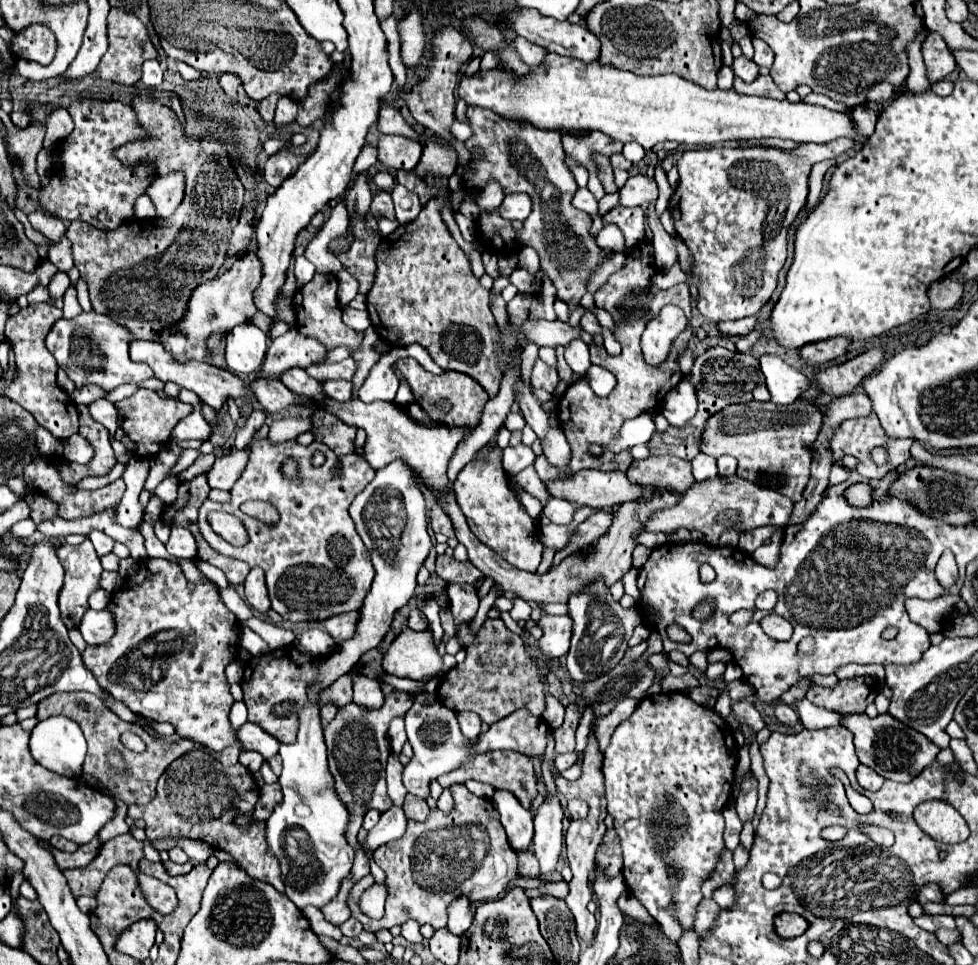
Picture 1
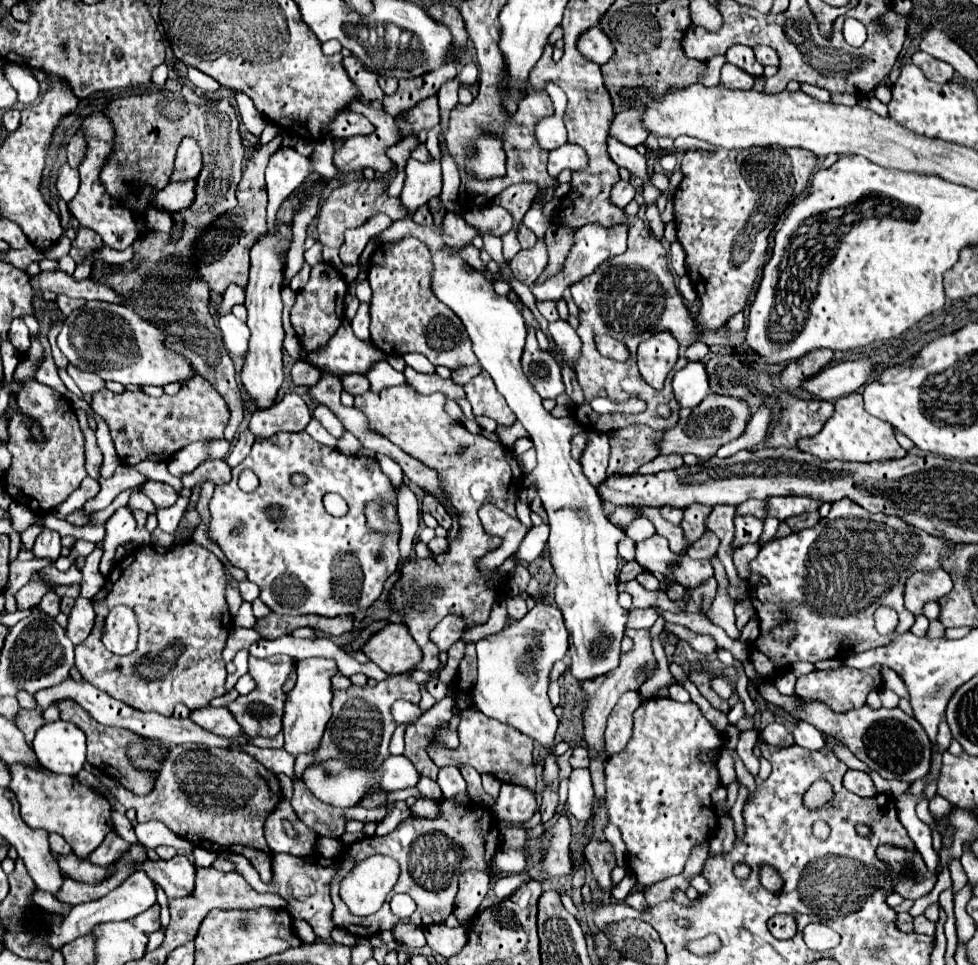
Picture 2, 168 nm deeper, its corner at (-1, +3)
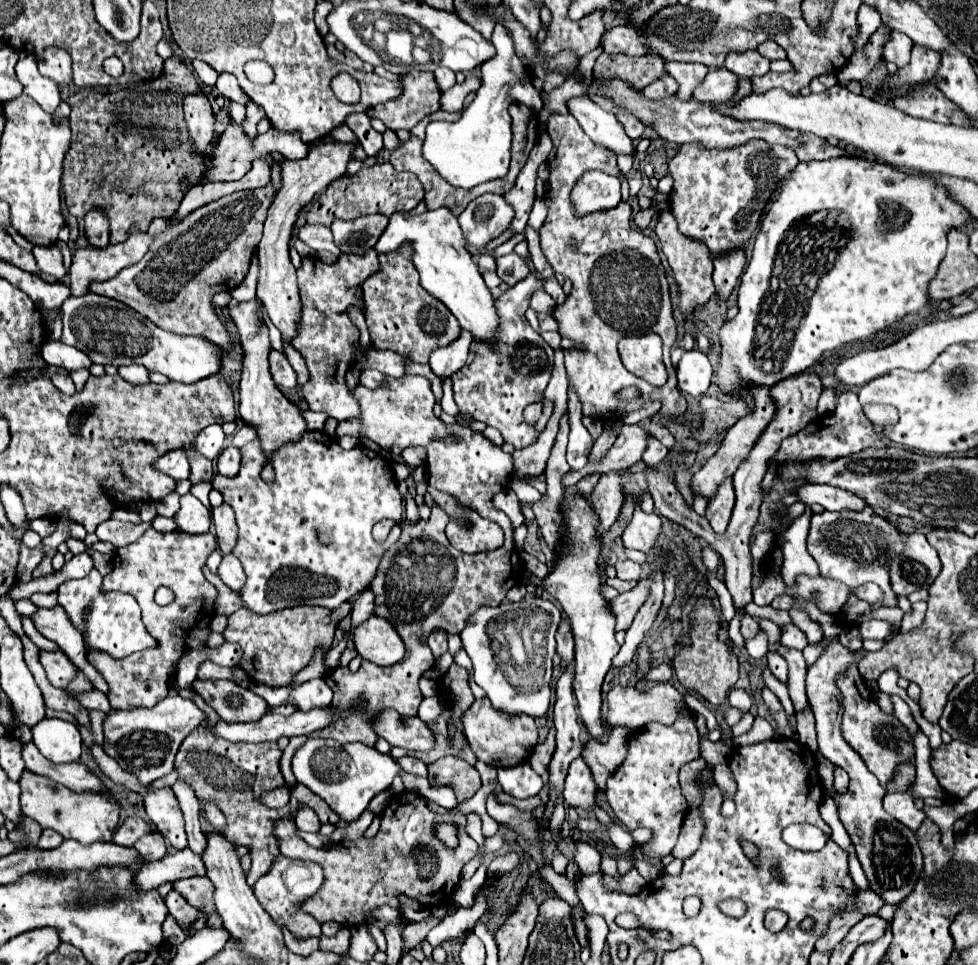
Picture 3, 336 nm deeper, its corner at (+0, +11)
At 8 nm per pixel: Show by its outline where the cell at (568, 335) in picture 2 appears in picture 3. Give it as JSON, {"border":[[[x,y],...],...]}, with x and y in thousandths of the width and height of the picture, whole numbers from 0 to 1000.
{"border":[[[554,301],[548,303],[548,305],[544,307],[542,317],[544,317],[548,323],[556,323],[556,325],[564,325],[564,323],[569,321],[569,313],[566,313],[566,309],[564,309],[562,305],[554,303]]]}

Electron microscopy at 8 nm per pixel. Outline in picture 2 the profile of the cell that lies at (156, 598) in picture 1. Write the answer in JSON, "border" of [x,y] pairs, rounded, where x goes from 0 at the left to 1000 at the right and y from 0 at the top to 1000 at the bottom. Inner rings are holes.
{"border":[[[199,562],[175,566],[140,566],[134,574],[130,574],[113,589],[113,593],[107,599],[107,607],[93,622],[97,632],[97,649],[89,663],[77,669],[79,694],[87,705],[107,715],[111,721],[144,738],[163,738],[167,742],[175,742],[177,732],[181,727],[187,727],[191,734],[214,732],[214,725],[232,719],[232,696],[230,686],[226,682],[226,674],[234,659],[236,638],[230,622],[230,603],[232,597],[226,580]],[[116,626],[134,628],[142,642],[142,669],[132,680],[116,680],[103,667],[103,647],[107,645],[107,634],[111,634]]]}

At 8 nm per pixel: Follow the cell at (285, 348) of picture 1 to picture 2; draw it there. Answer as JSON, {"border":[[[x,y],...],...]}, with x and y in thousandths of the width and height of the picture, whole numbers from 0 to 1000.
{"border":[[[357,334],[349,336],[347,344],[336,352],[332,361],[316,367],[318,377],[343,390],[375,388],[388,373],[394,373],[394,367],[377,356],[377,352],[367,352],[361,346]]]}

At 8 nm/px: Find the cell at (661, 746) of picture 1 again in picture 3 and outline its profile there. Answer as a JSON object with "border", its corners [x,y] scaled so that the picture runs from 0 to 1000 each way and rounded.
{"border":[[[703,734],[693,736],[693,746],[687,752],[663,748],[658,754],[642,763],[642,781],[634,796],[622,804],[620,827],[628,846],[640,856],[640,860],[667,860],[667,870],[654,879],[658,889],[675,893],[679,887],[687,885],[687,879],[695,866],[697,852],[703,844],[703,831],[697,825],[693,808],[695,794],[712,788],[714,783],[716,761],[710,748],[710,740]]]}

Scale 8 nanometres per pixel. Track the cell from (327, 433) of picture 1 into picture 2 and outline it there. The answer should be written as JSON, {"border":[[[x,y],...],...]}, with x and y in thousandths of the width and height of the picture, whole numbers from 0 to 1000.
{"border":[[[353,448],[353,452],[349,452],[349,456],[345,458],[345,466],[353,470],[365,470],[367,464],[369,464],[369,458],[359,448]]]}

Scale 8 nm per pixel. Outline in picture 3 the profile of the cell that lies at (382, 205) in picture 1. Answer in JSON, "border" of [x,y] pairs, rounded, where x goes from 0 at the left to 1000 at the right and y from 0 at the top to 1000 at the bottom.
{"border":[[[380,222],[380,224],[368,224],[364,228],[344,228],[337,236],[342,242],[342,251],[348,255],[352,263],[370,263],[376,257],[382,257],[389,242],[393,240],[397,232],[395,224]]]}

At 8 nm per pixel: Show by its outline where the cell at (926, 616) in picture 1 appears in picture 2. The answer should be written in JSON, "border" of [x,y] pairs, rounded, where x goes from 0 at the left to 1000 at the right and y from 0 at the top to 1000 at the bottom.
{"border":[[[962,589],[958,591],[942,591],[934,593],[925,603],[925,630],[934,636],[944,636],[944,626],[952,622],[960,622],[962,618],[970,616],[974,603],[968,593]]]}

